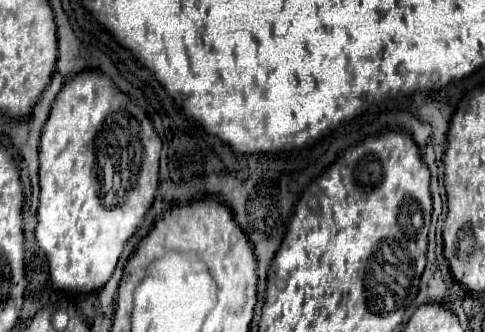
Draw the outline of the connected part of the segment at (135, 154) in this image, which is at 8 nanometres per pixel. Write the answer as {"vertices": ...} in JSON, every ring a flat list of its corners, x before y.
{"vertices":[[83,71,63,85,39,145,41,193,37,209,39,223,35,229,37,243,47,255,55,289,89,295,111,279,125,243,135,235,153,205,159,185,159,151,161,139,149,117,143,117,109,77,99,71]]}

